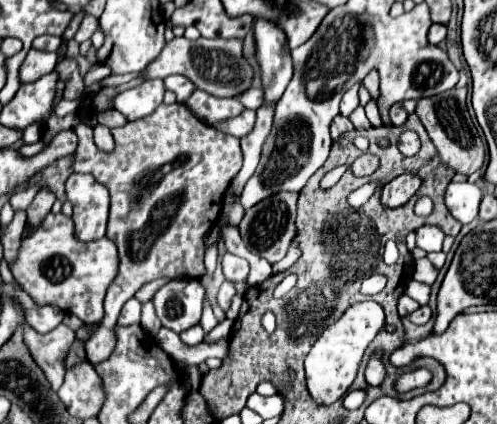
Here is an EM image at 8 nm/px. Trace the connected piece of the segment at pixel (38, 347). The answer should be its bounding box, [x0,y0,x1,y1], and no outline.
[23,323,75,391]

